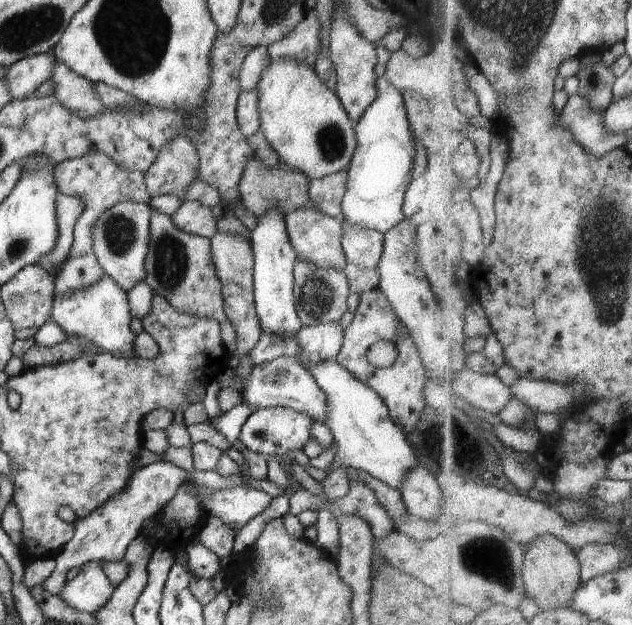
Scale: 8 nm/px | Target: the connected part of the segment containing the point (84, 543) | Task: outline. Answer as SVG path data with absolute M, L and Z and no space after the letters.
M161 457L159 461L150 463L131 473L131 477L125 481L125 489L119 495L107 499L99 509L95 509L87 517L76 519L73 539L68 541L67 545L61 547L61 550L55 555L56 567L53 573L43 581L42 587L49 593L59 597L65 575L70 569L75 569L79 564L89 561L115 562L124 559L129 543L140 534L146 522L155 519L162 513L163 508L173 499L174 495L177 495L178 488L183 486L185 481L199 483L199 487L205 487L205 489L229 489L249 486L267 493L272 498L283 495L283 489L269 480L244 479L240 473L231 477L222 477L216 469L213 471L199 471L199 469L185 471Z

